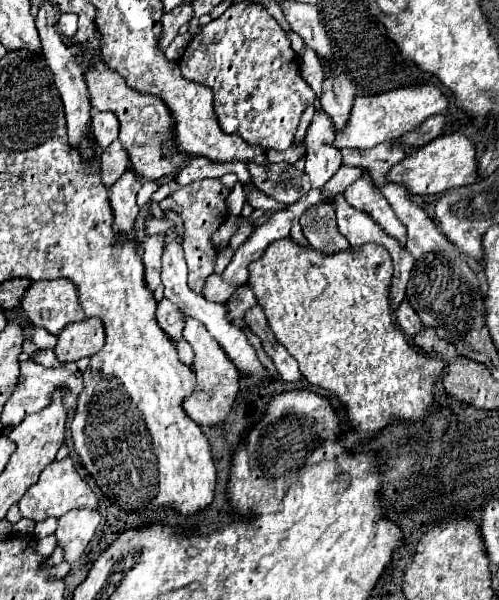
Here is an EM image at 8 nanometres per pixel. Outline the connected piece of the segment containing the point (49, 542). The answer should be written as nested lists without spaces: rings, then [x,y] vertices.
[[[48,535],[48,537],[44,537],[42,541],[36,543],[36,551],[44,557],[48,557],[54,551],[54,547],[56,547],[56,537],[54,535]]]

